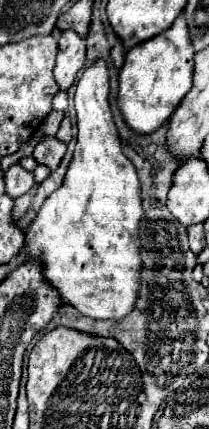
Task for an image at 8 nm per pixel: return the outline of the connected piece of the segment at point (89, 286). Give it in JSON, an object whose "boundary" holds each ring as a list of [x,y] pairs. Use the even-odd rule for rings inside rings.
{"boundary":[[[100,58],[100,62],[92,62],[92,66],[84,70],[76,86],[74,104],[78,116],[78,142],[66,178],[62,186],[46,198],[36,220],[26,228],[26,246],[22,250],[26,258],[42,258],[46,280],[56,286],[64,302],[72,304],[76,310],[96,320],[120,320],[134,310],[140,292],[140,270],[144,268],[140,262],[140,222],[144,218],[140,180],[136,168],[122,152],[114,114],[108,106],[108,90],[108,64],[104,62],[104,58]]]}

